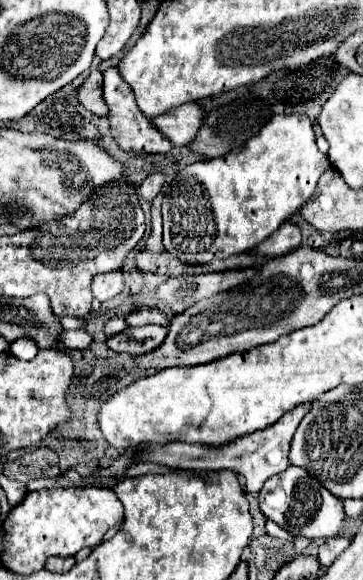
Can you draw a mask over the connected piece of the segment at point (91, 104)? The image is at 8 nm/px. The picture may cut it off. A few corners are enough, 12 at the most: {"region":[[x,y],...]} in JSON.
{"region":[[92,70],[78,88],[80,104],[108,116],[102,98],[102,72]]}

